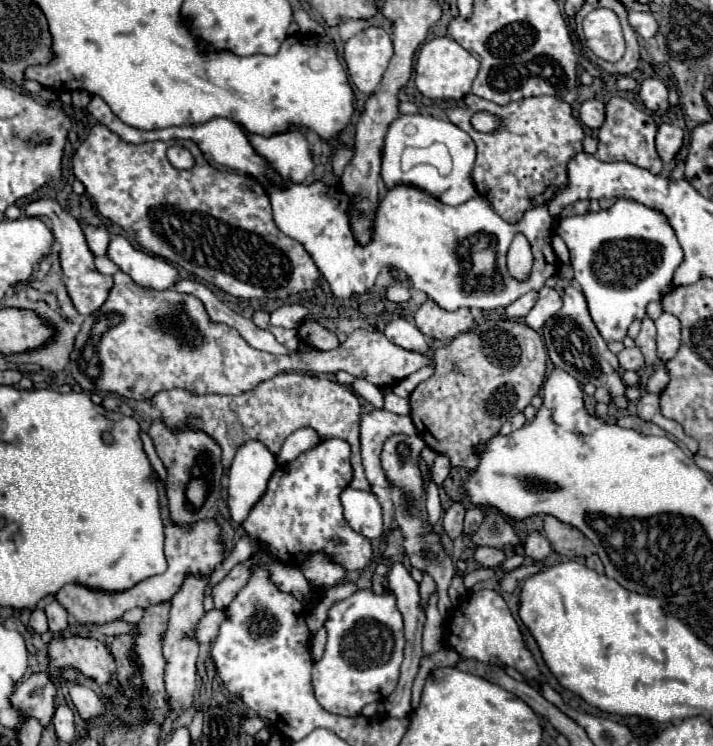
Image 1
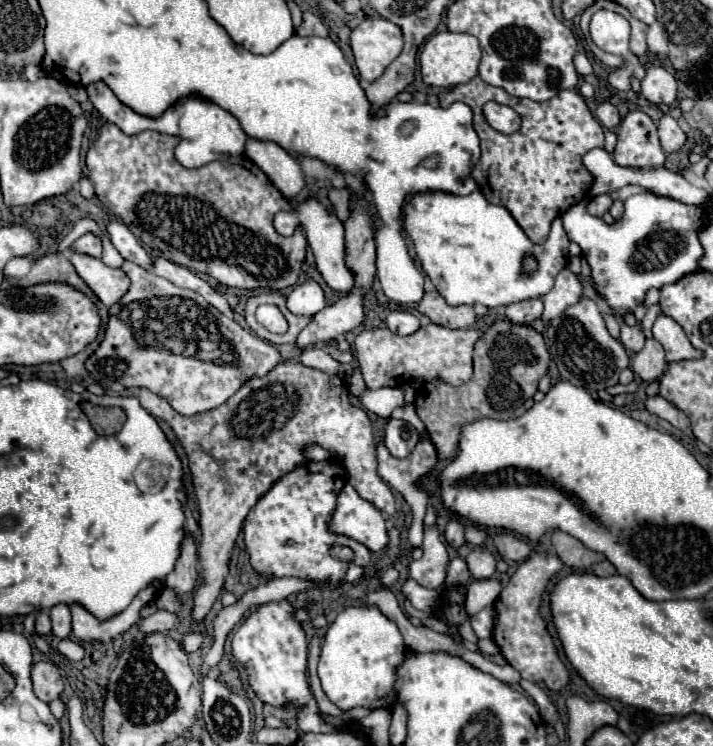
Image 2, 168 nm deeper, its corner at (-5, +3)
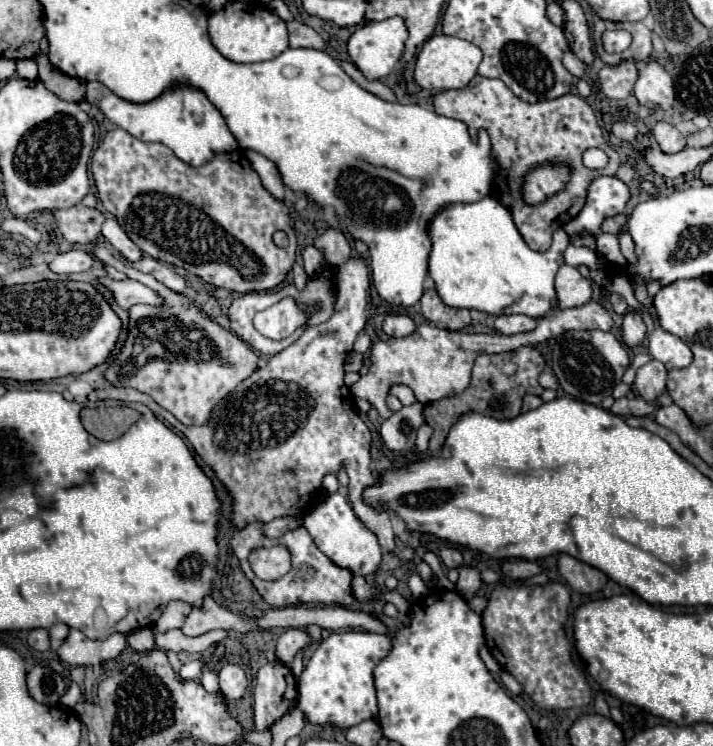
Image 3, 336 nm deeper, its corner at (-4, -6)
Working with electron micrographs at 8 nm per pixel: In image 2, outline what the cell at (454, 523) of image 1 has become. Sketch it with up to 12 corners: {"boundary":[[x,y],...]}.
{"boundary":[[450,520],[444,538],[454,550],[464,546],[464,528]]}

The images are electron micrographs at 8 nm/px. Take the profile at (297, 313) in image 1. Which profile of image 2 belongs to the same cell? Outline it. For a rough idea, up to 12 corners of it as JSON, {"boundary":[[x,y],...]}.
{"boundary":[[312,278],[288,294],[294,314],[314,316],[324,306],[324,290]]}

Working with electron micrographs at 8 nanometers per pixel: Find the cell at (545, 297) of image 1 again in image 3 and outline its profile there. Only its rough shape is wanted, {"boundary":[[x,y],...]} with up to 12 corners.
{"boundary":[[571,265],[555,277],[557,307],[573,309],[591,301],[591,281]]}

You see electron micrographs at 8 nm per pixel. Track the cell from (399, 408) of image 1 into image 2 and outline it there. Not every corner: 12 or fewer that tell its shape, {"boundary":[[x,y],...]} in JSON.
{"boundary":[[400,388],[367,389],[358,396],[364,410],[390,418],[404,406]]}

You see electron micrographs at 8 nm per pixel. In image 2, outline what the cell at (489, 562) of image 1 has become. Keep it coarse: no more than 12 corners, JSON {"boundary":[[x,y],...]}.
{"boundary":[[484,548],[466,556],[474,580],[490,578],[496,560]]}

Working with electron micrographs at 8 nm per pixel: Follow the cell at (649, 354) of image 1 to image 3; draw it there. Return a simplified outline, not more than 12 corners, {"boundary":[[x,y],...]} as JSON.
{"boundary":[[651,359],[637,369],[635,391],[655,401],[665,389],[665,365]]}

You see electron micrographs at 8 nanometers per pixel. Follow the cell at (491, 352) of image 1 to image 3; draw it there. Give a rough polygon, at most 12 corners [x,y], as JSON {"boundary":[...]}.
{"boundary":[[537,347],[479,355],[469,387],[425,405],[439,455],[465,413],[513,419],[541,395]]}

